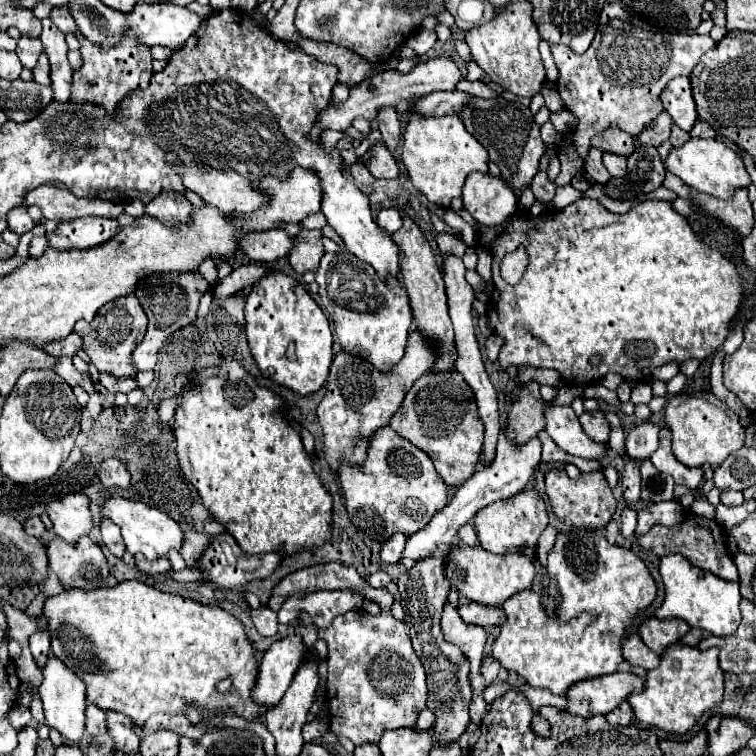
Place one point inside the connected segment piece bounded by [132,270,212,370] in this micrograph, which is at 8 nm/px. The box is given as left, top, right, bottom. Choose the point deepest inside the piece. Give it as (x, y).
(170, 301)

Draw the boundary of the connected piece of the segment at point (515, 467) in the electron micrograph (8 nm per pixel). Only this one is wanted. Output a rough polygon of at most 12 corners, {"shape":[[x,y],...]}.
{"shape":[[508,404],[494,462],[474,472],[454,500],[408,538],[402,560],[454,544],[476,510],[528,486],[542,462],[538,438],[506,438]]}

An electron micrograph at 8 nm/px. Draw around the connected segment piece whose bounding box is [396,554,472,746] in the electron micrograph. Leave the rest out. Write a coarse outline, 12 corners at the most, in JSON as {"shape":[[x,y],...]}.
{"shape":[[446,554],[396,582],[404,624],[426,668],[432,738],[466,732],[468,658],[440,630]]}

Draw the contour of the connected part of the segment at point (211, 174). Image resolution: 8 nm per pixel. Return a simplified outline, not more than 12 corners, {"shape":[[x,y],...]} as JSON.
{"shape":[[176,166],[184,186],[222,212],[256,212],[270,198],[234,170]]}

